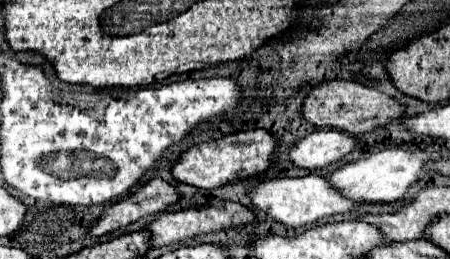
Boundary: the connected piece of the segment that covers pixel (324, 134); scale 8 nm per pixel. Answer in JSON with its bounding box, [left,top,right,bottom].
[288,129,358,169]

